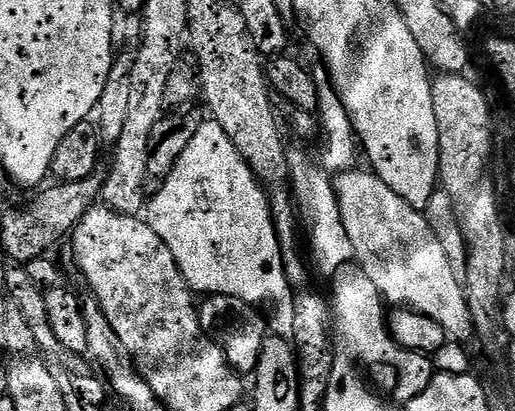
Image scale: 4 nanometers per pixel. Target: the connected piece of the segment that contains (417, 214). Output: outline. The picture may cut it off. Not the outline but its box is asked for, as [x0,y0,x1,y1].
[333,170,474,342]

